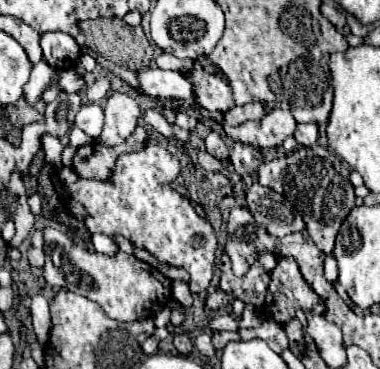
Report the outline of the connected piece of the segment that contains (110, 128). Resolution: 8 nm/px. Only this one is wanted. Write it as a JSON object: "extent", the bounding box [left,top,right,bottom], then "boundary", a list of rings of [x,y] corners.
{"extent":[98,92,142,146],"boundary":[[[114,92],[106,100],[104,116],[106,116],[104,128],[102,128],[102,134],[98,136],[98,142],[116,146],[116,144],[122,144],[134,132],[142,116],[142,110],[132,96],[124,92]]]}

